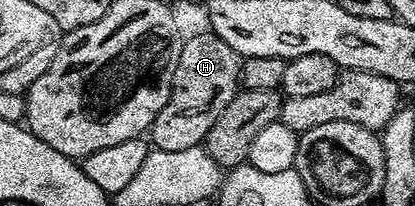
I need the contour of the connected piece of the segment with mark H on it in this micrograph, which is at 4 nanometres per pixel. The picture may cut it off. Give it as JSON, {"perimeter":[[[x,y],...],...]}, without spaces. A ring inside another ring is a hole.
{"perimeter":[[[204,29],[200,35],[188,34],[183,40],[181,57],[173,73],[169,101],[157,113],[149,132],[149,143],[157,151],[193,149],[206,140],[213,121],[241,90],[241,57],[221,37]]]}

